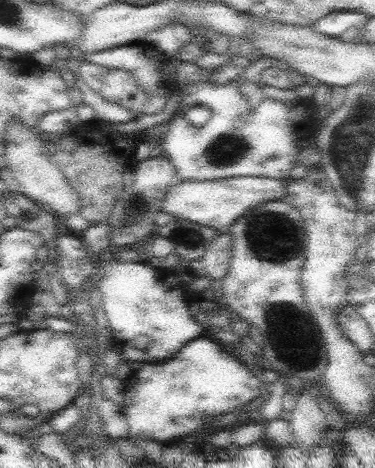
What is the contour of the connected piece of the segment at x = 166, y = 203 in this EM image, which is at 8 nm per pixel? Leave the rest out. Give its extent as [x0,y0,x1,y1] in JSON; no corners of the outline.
[161,177,288,228]

